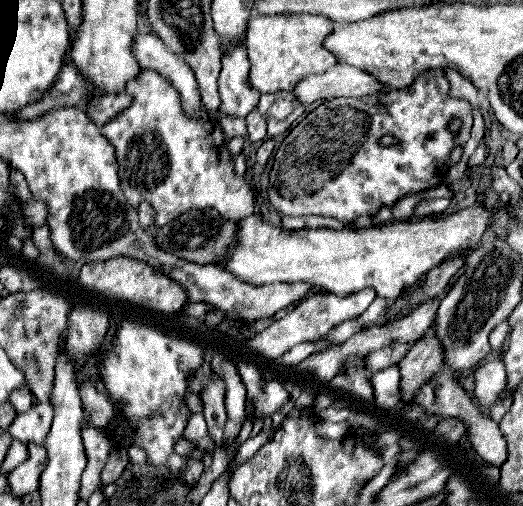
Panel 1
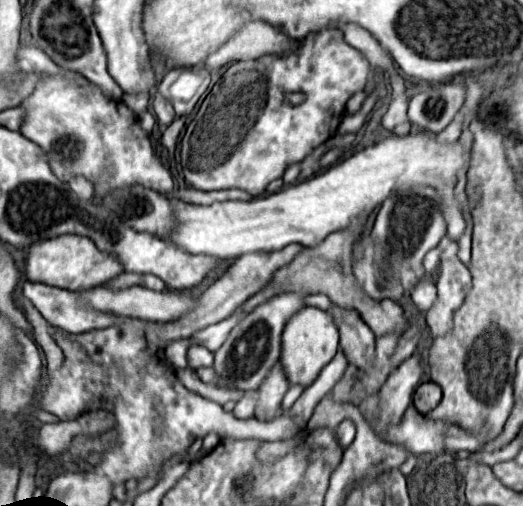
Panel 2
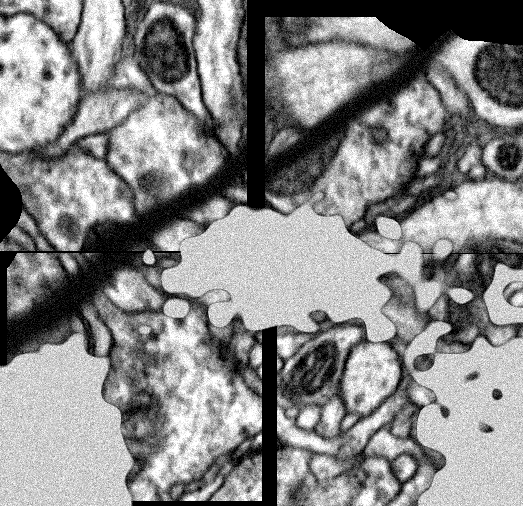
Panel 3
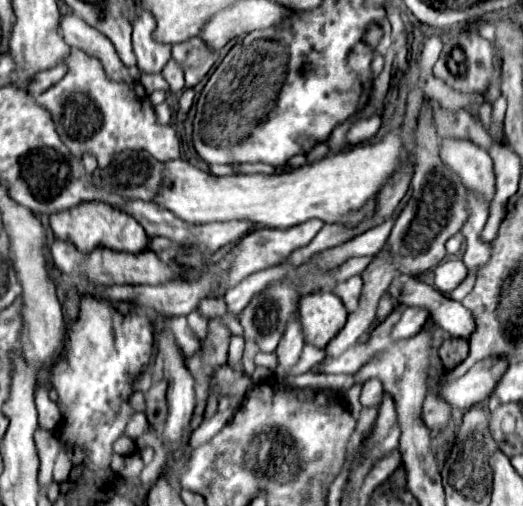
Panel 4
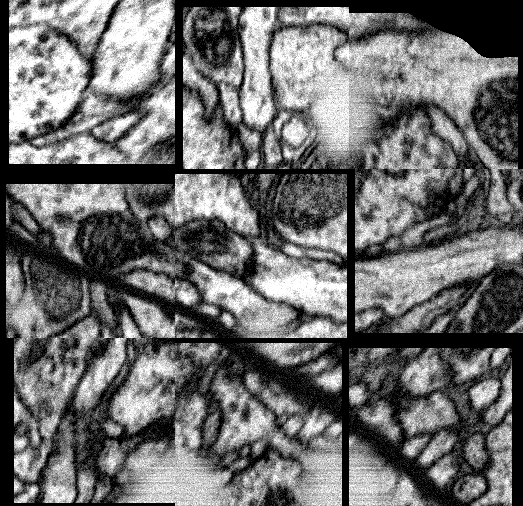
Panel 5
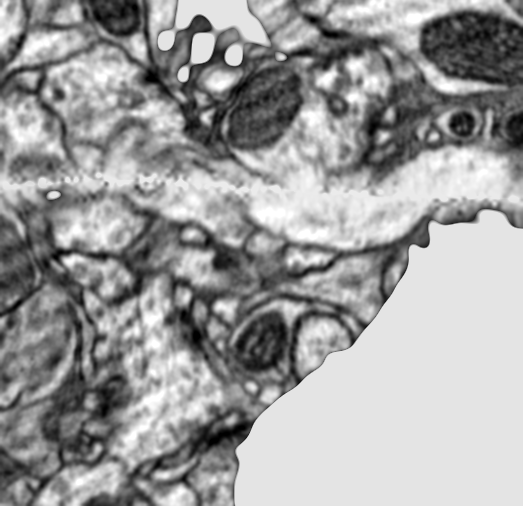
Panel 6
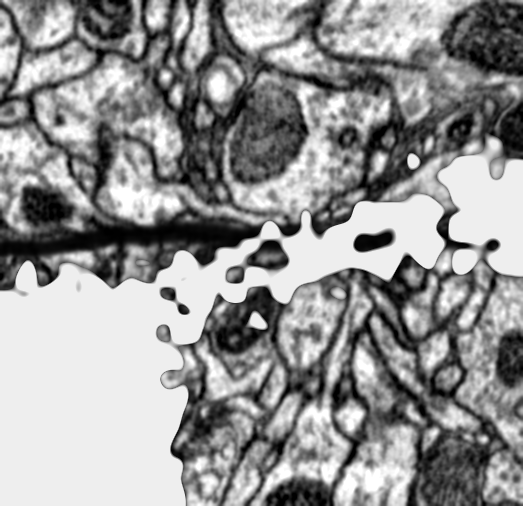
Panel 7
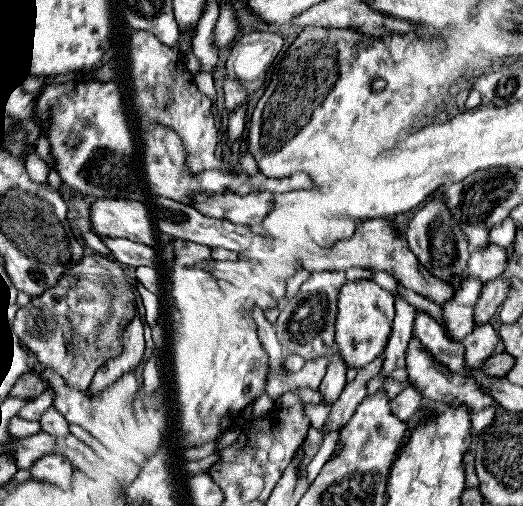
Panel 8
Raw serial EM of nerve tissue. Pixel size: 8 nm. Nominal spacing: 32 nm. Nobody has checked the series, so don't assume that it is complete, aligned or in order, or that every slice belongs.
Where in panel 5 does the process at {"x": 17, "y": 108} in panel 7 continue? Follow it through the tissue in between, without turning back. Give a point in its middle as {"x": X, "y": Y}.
{"x": 114, "y": 129}

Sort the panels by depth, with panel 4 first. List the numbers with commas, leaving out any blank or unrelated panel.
4, 1, 5, 2, 3, 6, 8, 7

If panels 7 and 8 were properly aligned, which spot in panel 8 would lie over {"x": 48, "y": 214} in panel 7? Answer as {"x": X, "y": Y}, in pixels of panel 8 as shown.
{"x": 113, "y": 178}

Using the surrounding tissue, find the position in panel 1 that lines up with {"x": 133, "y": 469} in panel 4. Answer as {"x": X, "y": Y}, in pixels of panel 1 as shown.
{"x": 192, "y": 471}

